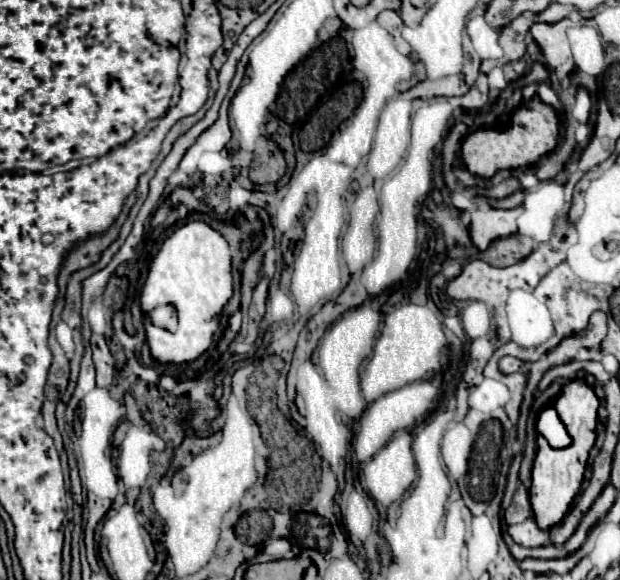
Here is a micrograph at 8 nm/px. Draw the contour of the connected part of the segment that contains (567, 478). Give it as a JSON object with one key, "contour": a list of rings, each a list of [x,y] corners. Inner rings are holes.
{"contour":[[[585,381],[567,383],[561,395],[555,399],[555,411],[559,413],[559,419],[563,421],[571,437],[571,445],[565,449],[545,449],[545,439],[541,437],[537,439],[537,457],[533,463],[533,485],[529,497],[531,497],[533,519],[541,529],[549,529],[561,523],[567,511],[571,509],[575,495],[581,489],[589,451],[597,439],[597,409],[599,409],[599,399]]]}

